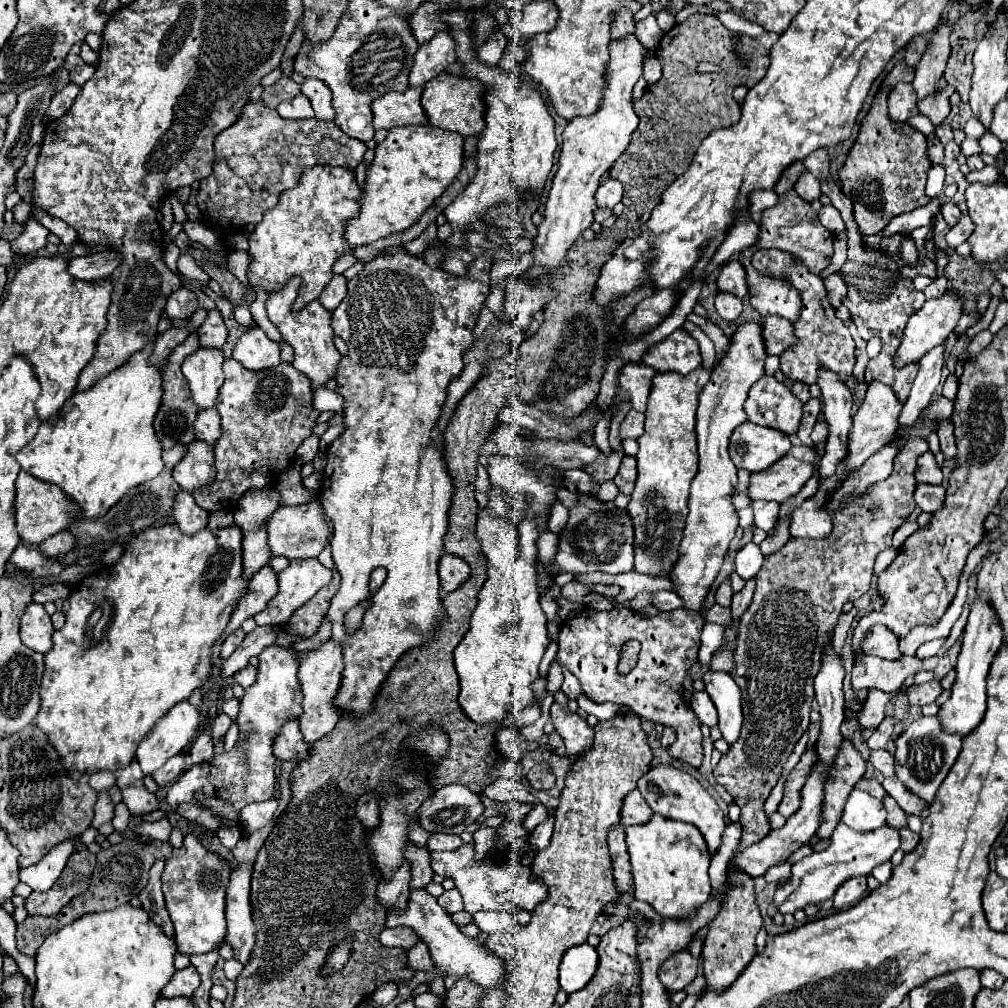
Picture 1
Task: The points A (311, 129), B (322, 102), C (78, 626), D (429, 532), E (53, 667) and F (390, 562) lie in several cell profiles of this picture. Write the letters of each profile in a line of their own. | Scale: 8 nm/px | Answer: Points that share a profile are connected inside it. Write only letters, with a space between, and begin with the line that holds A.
A
B
C E
D F

